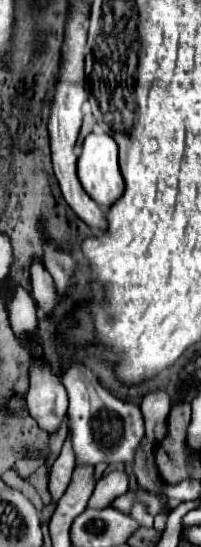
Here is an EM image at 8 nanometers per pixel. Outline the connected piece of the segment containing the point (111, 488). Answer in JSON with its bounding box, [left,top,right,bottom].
[86,472,128,510]

